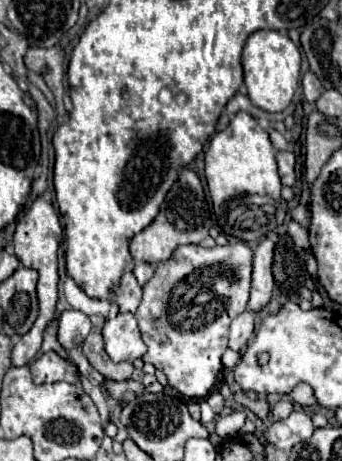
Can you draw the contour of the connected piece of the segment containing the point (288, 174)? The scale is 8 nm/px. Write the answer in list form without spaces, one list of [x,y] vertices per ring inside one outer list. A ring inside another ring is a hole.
[[[291,151],[277,153],[277,165],[279,165],[281,183],[291,187],[295,183],[295,155]]]

